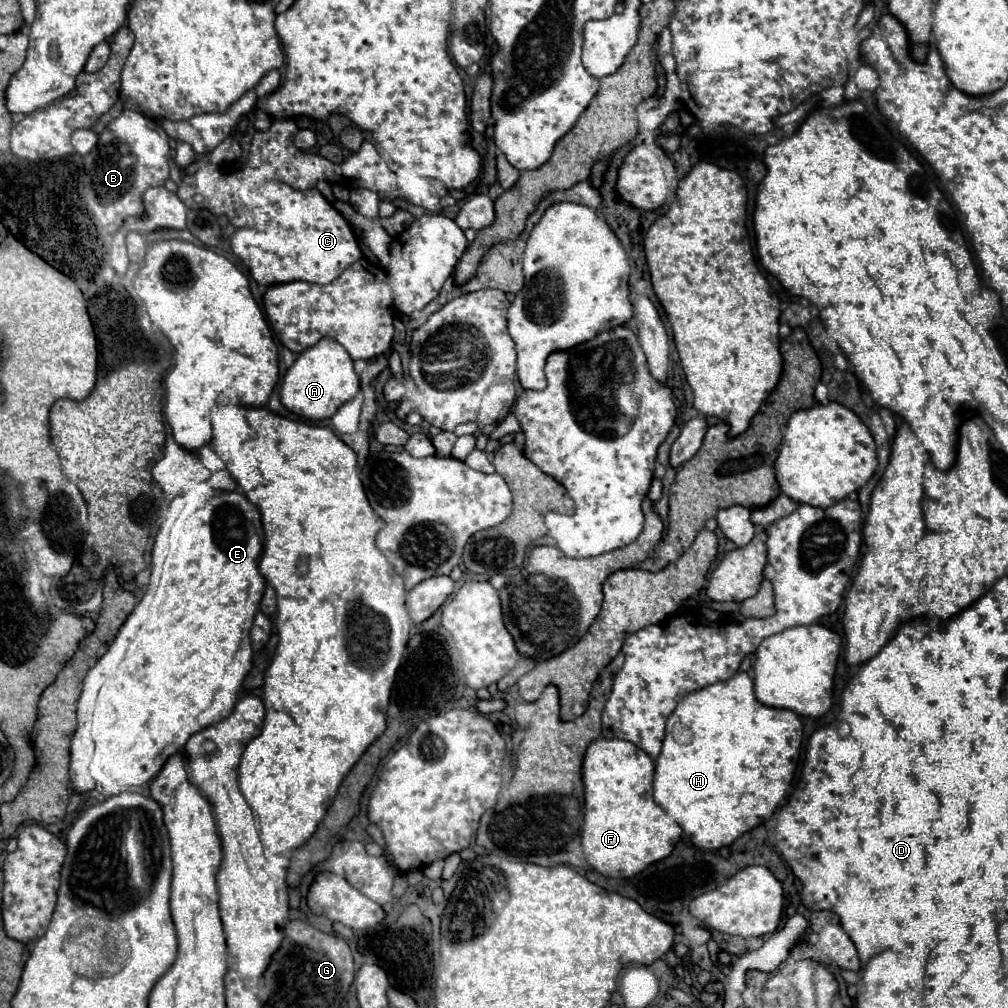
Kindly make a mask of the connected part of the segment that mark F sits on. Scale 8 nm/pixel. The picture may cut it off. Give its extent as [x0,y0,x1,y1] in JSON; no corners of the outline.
[582,737,682,877]

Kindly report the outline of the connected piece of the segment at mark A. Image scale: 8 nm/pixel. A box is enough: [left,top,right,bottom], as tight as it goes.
[280,339,360,422]

